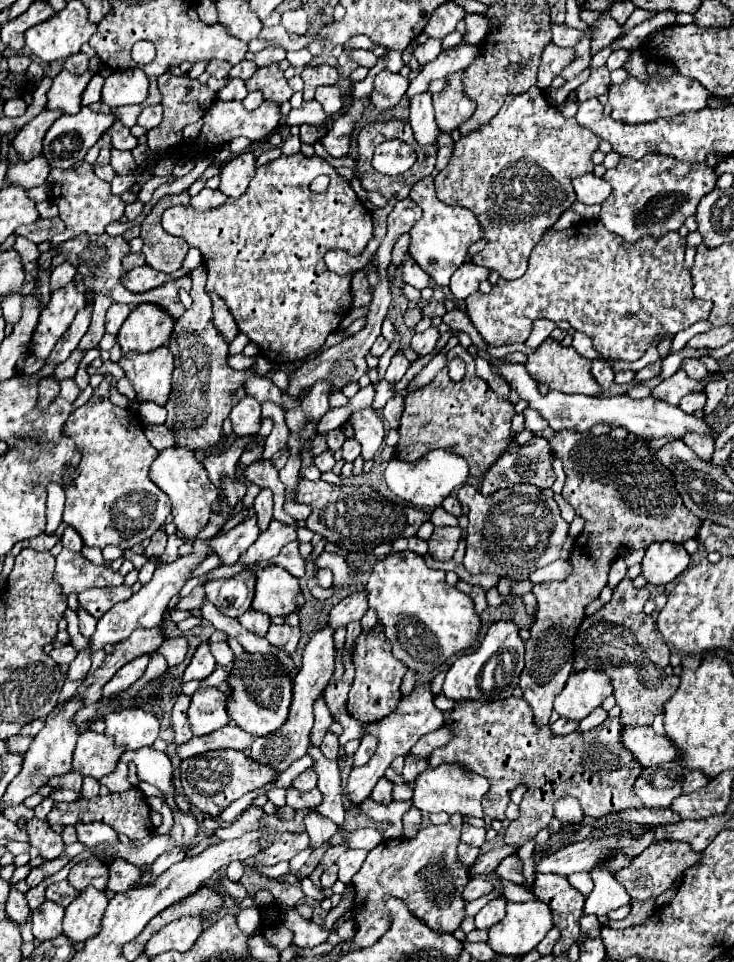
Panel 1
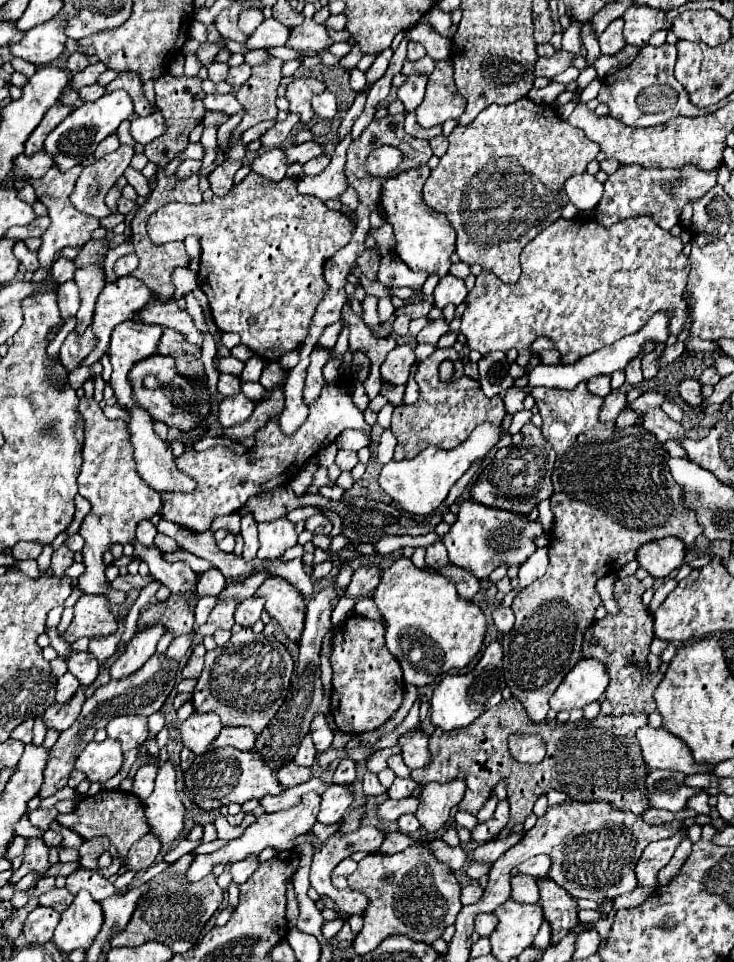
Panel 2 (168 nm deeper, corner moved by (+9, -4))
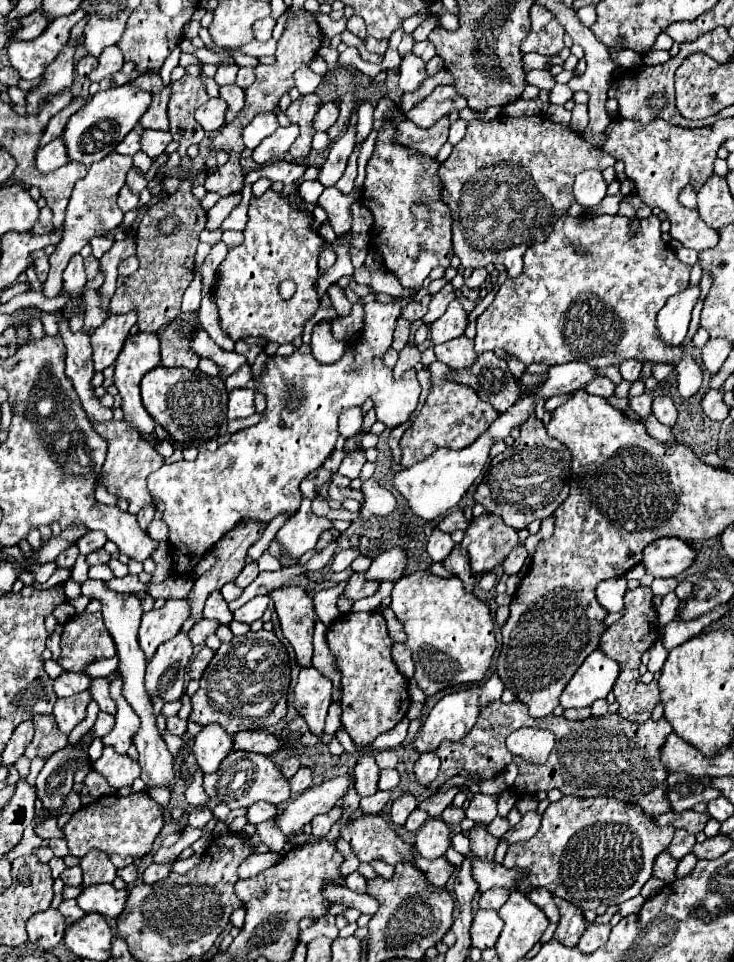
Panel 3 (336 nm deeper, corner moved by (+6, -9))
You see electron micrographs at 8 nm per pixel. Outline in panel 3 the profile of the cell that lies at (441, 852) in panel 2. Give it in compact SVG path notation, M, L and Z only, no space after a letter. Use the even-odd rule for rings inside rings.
M413 847L413 857L417 857L417 867L425 871L427 881L433 883L435 887L445 887L445 883L455 873L455 867L451 867L445 857L439 857L439 859L433 859L433 861L425 861L425 857L421 857L415 851L415 847Z

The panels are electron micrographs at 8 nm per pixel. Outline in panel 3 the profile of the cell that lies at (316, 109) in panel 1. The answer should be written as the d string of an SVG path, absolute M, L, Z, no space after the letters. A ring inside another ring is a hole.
M287 125L287 127L279 127L273 135L265 137L261 141L261 145L253 151L253 159L255 163L263 165L263 163L269 163L271 159L277 159L281 157L285 151L289 151L289 147L293 145L293 141L297 139L299 135L299 129L297 125Z

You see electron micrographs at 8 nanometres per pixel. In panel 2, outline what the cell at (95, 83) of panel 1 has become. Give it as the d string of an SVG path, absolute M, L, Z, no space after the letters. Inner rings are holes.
M94 84L94 86L86 86L86 88L82 88L82 90L80 90L80 96L82 96L86 102L90 102L90 100L100 98L104 92L106 92L106 88L104 88L104 86Z

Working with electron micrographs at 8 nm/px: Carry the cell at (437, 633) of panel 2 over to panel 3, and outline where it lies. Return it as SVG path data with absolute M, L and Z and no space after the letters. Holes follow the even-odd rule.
M415 571L411 575L403 575L391 593L391 605L389 605L397 617L397 621L403 625L405 631L405 647L411 651L415 673L413 679L417 681L419 689L423 689L425 695L435 695L437 691L449 689L453 685L461 683L477 683L483 679L485 671L491 665L491 657L497 649L495 641L495 625L489 613L489 607L479 601L473 593L467 593L463 589L463 583L459 577L435 577L427 571Z

